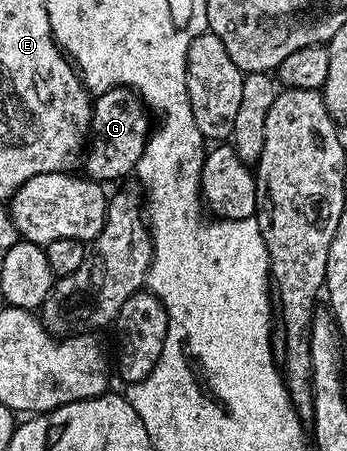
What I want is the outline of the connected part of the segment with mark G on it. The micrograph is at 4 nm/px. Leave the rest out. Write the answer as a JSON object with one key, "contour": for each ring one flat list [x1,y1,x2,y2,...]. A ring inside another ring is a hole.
{"contour":[[119,88,97,95,92,102,90,133,84,150,85,177,94,182,109,184,125,174,133,175,146,147,146,140,152,133,149,117,151,115,142,99,129,88]]}

